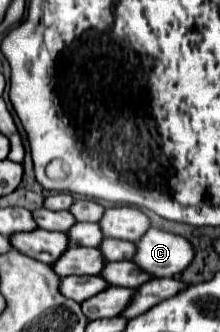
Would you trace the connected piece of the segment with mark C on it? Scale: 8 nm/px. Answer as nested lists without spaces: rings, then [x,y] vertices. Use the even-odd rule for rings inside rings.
[[[150,227],[136,243],[132,261],[150,277],[174,277],[190,265],[192,257],[194,249],[184,237]]]

